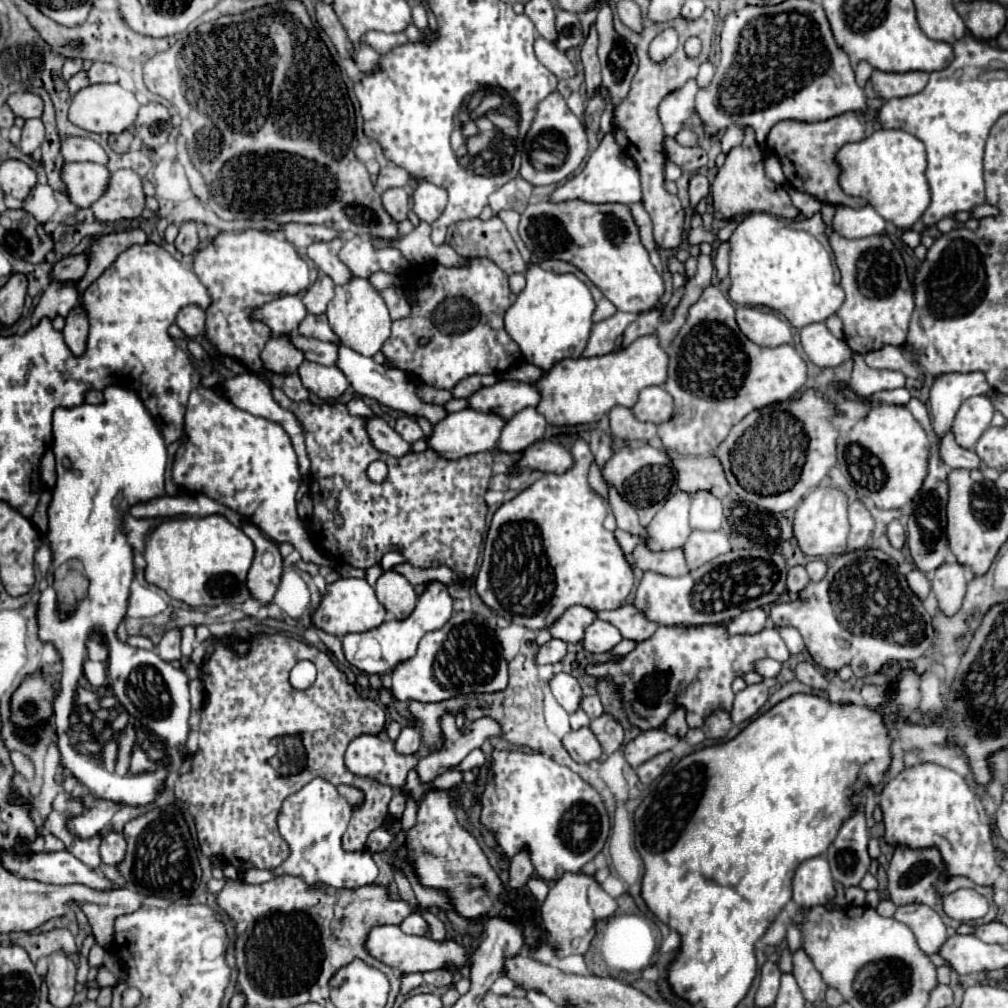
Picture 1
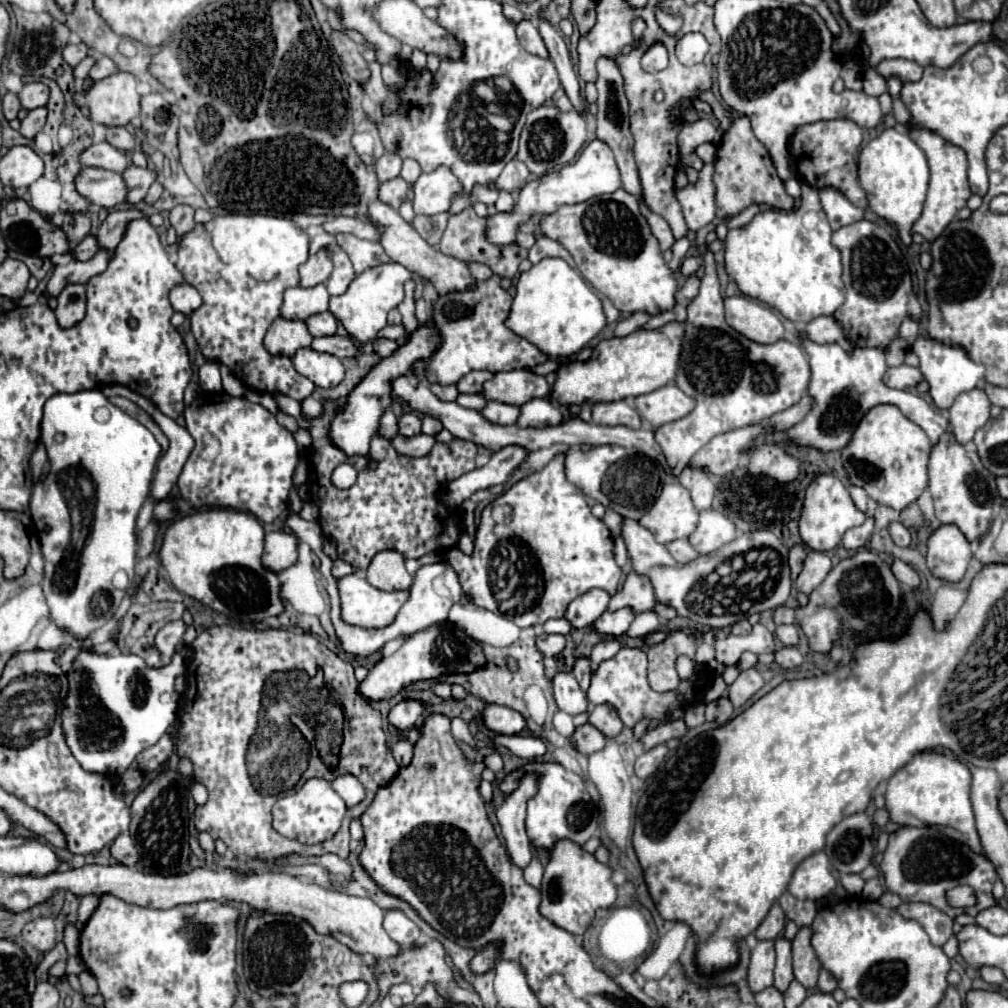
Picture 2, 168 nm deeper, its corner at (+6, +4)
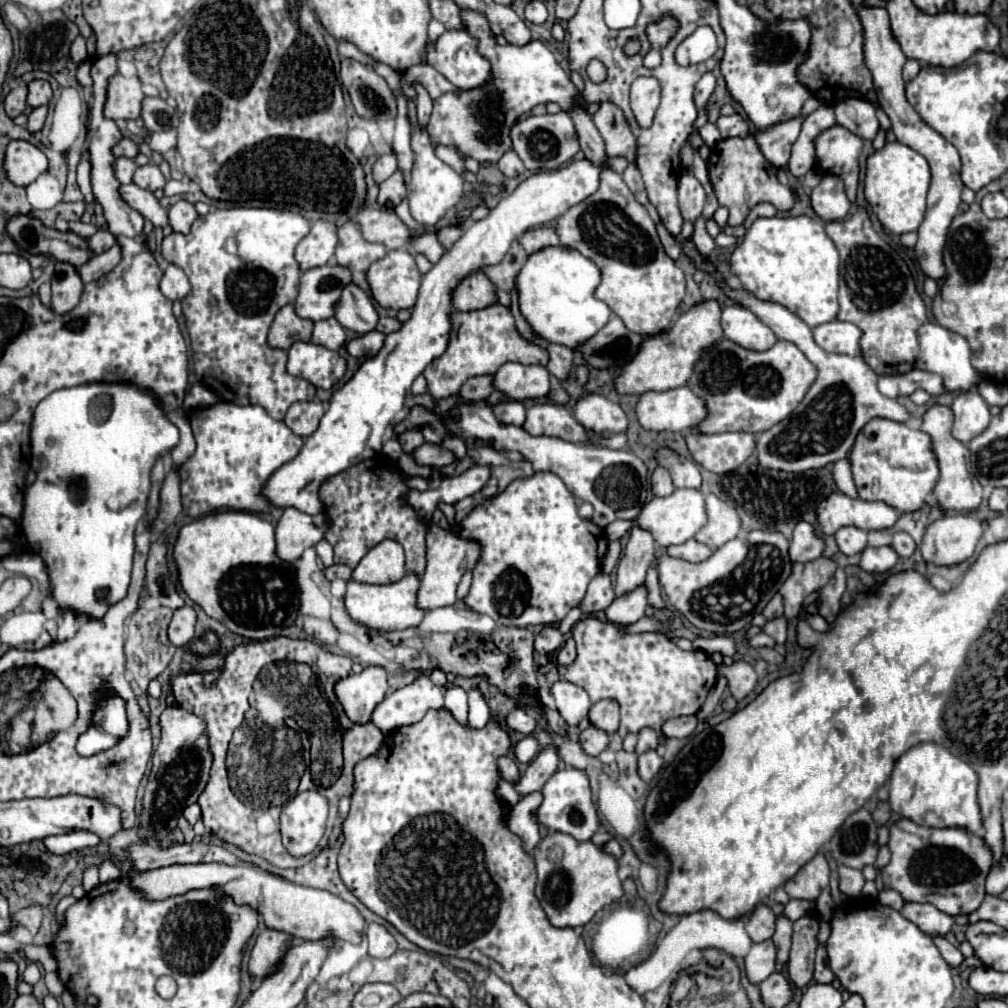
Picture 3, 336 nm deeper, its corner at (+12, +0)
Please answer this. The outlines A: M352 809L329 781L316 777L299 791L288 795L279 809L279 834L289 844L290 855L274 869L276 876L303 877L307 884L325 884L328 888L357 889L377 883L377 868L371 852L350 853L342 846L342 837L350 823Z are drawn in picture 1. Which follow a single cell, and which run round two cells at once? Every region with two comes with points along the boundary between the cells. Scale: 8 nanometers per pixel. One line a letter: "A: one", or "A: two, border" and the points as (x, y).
A: one

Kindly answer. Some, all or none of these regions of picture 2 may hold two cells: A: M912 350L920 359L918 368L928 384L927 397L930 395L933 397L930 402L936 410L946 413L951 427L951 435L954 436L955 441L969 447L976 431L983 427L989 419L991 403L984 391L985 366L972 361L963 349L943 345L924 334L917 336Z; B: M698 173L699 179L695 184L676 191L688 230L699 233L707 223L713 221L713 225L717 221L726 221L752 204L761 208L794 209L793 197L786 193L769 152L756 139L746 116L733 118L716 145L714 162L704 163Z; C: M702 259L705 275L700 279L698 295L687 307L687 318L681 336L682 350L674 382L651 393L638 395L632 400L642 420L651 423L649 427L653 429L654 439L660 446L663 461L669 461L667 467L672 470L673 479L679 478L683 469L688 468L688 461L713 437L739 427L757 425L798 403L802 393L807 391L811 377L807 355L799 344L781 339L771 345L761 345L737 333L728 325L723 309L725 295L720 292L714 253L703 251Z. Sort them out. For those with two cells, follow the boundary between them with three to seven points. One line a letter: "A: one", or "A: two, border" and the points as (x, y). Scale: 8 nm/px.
A: two, border (983, 388), (976, 387), (961, 392), (946, 410), (946, 413)
B: two, border (714, 162), (711, 180), (714, 187), (713, 204), (717, 220)
C: two, border (672, 383), (689, 396), (694, 405), (681, 418), (665, 422), (653, 429)

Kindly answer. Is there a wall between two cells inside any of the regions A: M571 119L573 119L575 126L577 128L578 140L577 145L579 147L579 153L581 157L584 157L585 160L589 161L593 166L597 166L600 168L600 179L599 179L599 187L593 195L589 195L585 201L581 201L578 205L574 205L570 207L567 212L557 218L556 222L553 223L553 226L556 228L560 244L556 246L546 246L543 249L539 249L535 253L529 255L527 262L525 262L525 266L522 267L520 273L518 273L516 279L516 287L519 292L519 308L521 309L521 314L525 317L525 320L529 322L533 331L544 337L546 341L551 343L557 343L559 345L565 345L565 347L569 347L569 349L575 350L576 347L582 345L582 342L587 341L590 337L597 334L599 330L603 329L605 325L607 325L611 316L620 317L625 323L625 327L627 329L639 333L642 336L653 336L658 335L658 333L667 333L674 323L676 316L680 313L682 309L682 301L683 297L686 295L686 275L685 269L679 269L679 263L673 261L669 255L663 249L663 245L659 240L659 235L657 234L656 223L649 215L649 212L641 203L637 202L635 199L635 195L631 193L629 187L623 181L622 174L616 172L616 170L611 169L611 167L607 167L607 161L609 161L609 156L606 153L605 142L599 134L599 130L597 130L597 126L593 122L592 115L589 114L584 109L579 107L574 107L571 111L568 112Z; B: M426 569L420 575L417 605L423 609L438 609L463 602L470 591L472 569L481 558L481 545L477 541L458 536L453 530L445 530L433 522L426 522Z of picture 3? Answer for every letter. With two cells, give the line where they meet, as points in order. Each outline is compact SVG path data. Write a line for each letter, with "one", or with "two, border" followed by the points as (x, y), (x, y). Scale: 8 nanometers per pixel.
A: two, border (560, 244), (576, 248), (600, 268), (601, 280), (593, 294), (602, 300), (613, 314)
B: two, border (471, 572), (467, 571), (456, 586), (455, 595), (459, 601)

